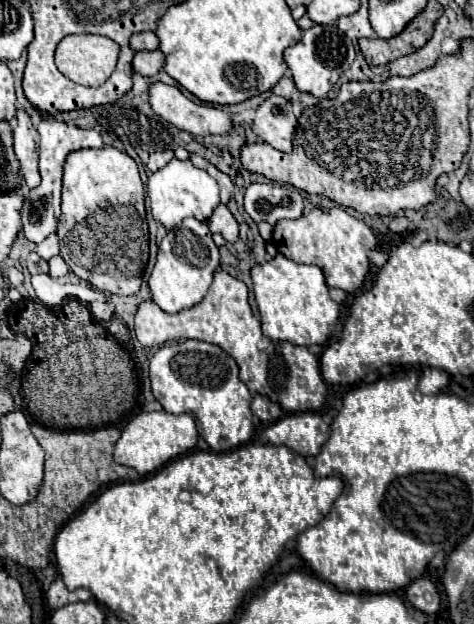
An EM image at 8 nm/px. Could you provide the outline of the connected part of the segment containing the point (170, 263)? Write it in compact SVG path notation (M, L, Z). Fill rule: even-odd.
M195 217L183 219L179 227L167 231L167 235L159 245L157 263L149 277L153 301L167 313L177 313L197 305L205 297L217 265L219 265L219 247L215 245L213 233L209 231L207 223L199 223L199 219Z

